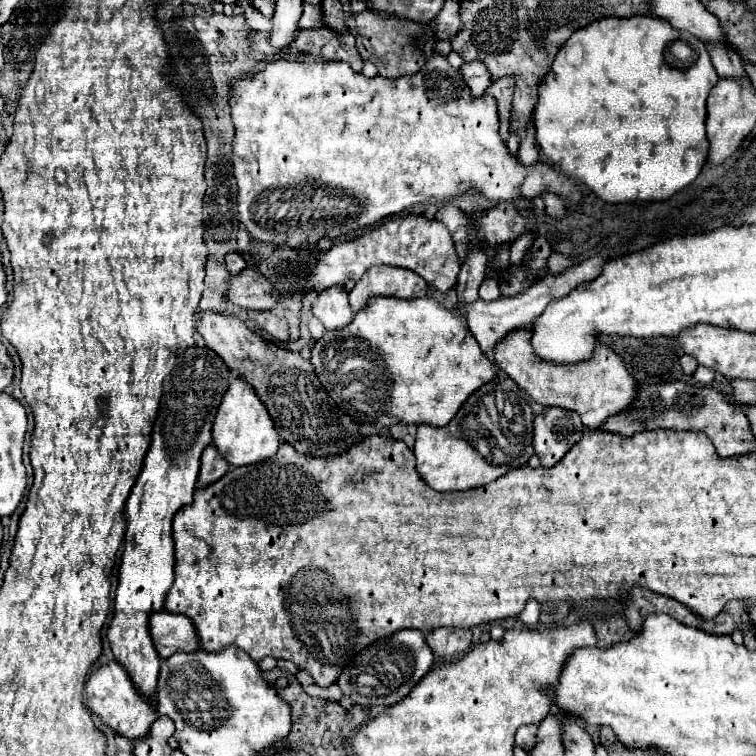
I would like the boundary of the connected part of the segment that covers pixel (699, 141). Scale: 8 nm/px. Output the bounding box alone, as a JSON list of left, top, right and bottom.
[533,16,719,204]

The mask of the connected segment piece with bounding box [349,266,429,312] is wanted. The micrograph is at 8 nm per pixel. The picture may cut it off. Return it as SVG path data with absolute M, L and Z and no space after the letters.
M371 266L363 278L349 292L349 304L353 312L365 306L367 298L373 296L397 296L397 298L419 298L429 292L427 282L419 274L397 268L397 266Z

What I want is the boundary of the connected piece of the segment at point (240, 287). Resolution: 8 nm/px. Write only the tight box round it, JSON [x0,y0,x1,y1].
[227,266,279,310]

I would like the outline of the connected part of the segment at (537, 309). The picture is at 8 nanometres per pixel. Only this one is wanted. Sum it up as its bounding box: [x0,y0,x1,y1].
[461,250,613,354]

